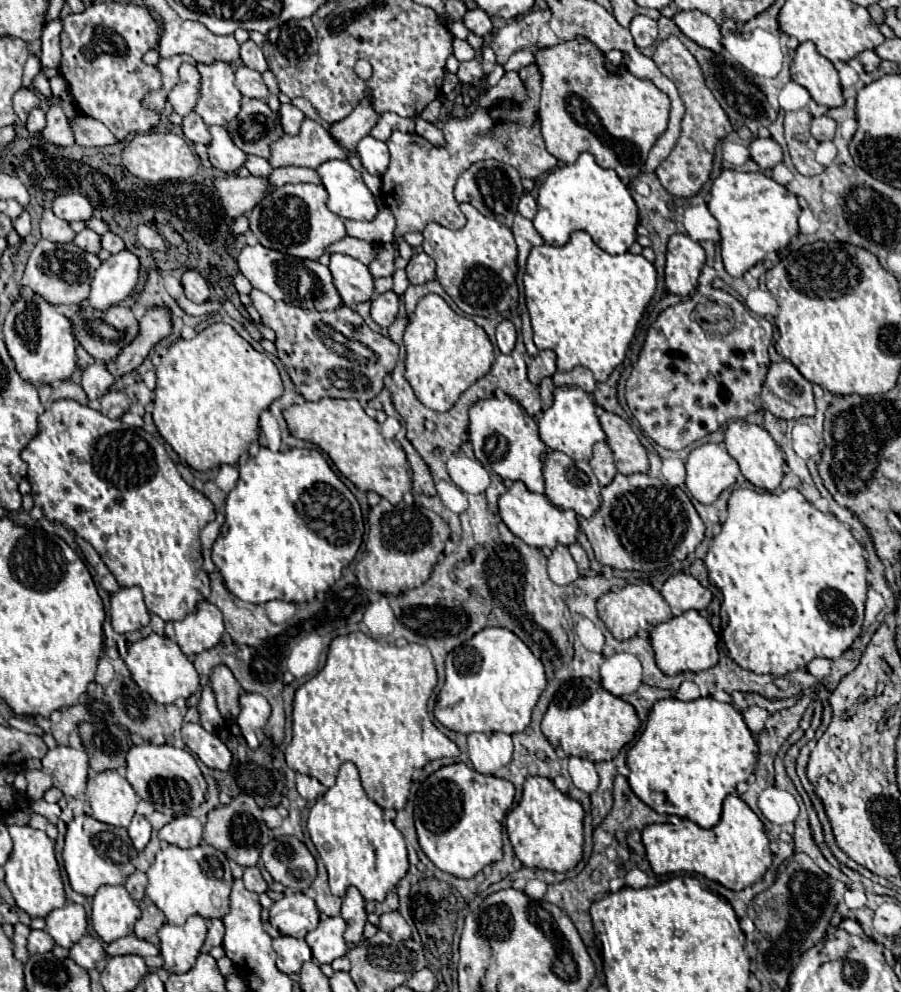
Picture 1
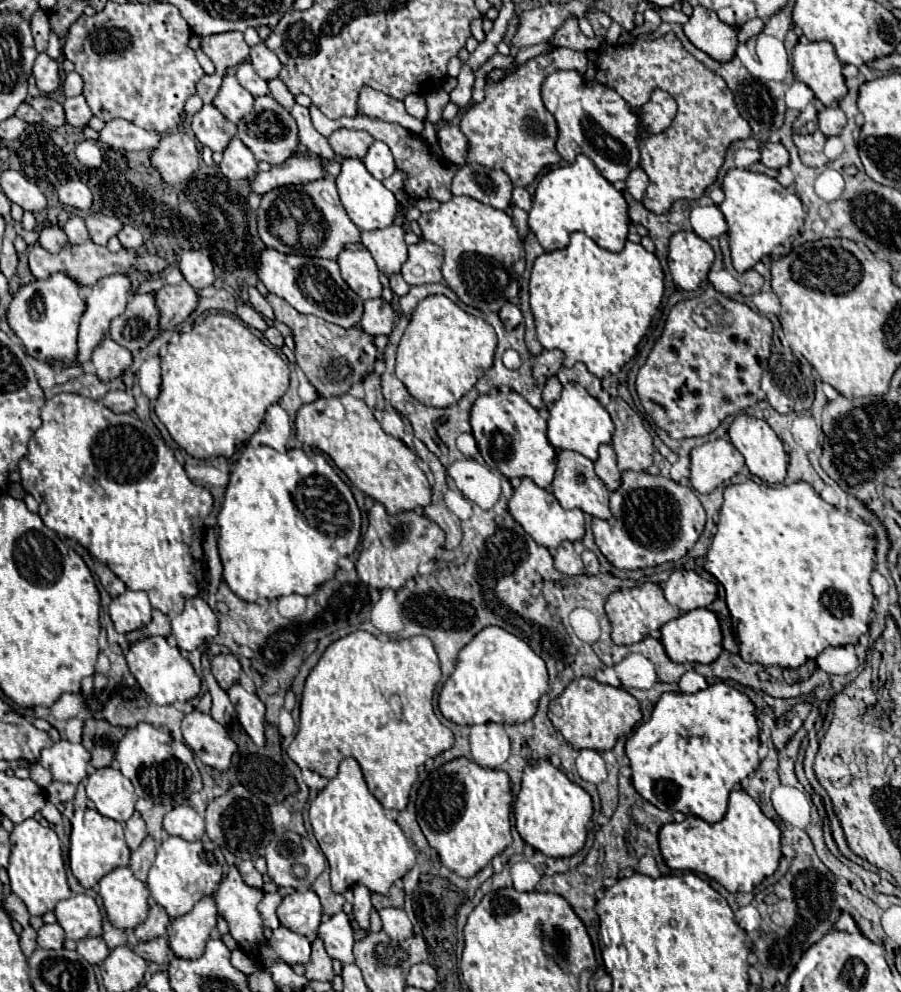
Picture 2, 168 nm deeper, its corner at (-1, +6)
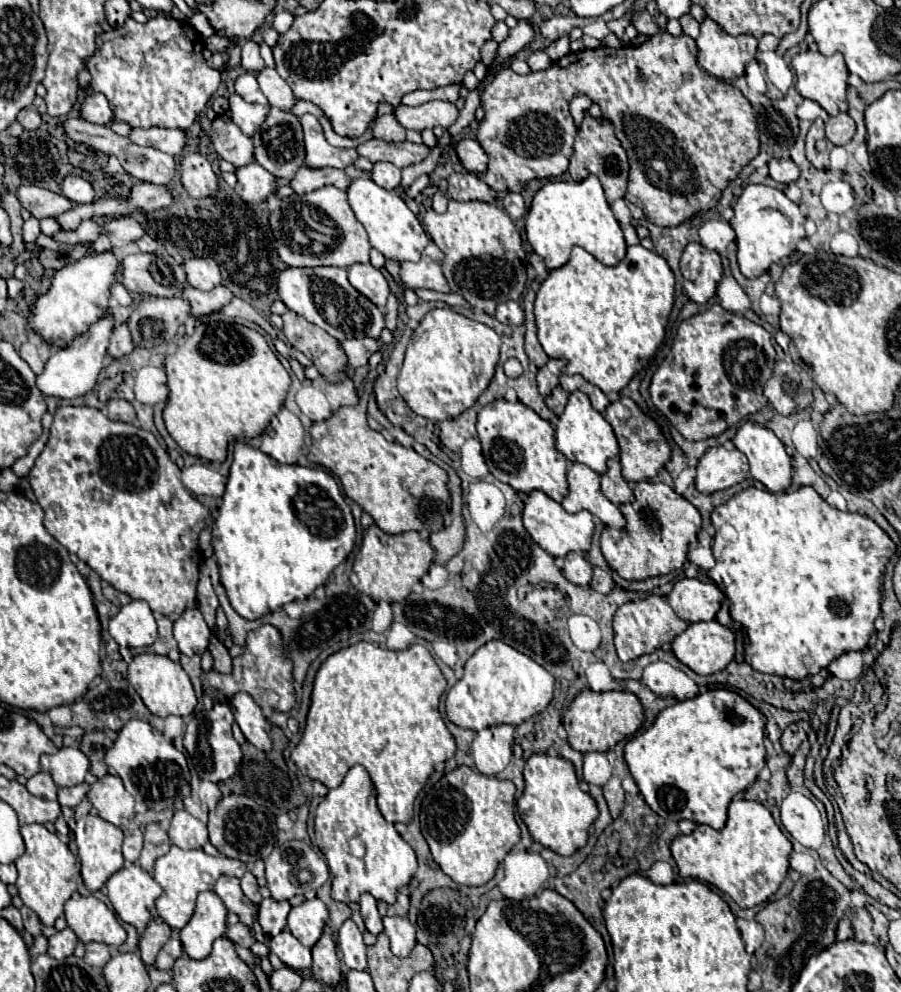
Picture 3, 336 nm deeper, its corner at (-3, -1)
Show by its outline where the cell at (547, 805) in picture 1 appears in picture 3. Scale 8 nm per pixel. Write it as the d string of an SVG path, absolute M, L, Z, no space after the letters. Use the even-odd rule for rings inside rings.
M535 753L527 759L523 777L525 791L517 801L517 813L527 825L533 841L559 855L573 855L577 849L585 847L589 827L597 819L599 811L593 797L579 787L575 767L563 757Z

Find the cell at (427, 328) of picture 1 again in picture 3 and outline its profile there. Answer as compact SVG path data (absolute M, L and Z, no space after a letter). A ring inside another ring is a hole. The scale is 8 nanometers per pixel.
M451 307L429 311L407 345L405 361L397 377L397 389L405 403L421 417L445 421L459 417L487 389L499 361L499 335Z

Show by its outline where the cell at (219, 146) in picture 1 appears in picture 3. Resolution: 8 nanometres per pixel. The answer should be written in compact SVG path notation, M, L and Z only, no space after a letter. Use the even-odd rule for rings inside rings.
M255 161L239 167L235 175L237 175L237 185L233 189L243 201L259 203L265 201L275 191L275 177Z

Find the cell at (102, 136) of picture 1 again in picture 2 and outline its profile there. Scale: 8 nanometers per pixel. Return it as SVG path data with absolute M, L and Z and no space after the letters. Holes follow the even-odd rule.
M111 120L101 130L101 142L117 150L155 150L159 146L161 134L155 130L145 130L127 120Z

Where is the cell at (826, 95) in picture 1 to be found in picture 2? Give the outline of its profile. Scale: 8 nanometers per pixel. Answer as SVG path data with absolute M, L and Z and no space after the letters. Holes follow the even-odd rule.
M801 40L793 48L793 74L799 82L807 84L813 94L825 104L837 104L845 98L847 86L831 42Z

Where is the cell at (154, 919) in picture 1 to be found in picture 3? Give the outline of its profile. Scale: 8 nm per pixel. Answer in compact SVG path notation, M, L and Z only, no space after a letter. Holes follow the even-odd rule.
M155 917L153 921L149 921L149 925L147 925L147 929L139 941L141 959L145 963L155 963L157 953L169 941L169 937L171 937L171 927L161 917Z

